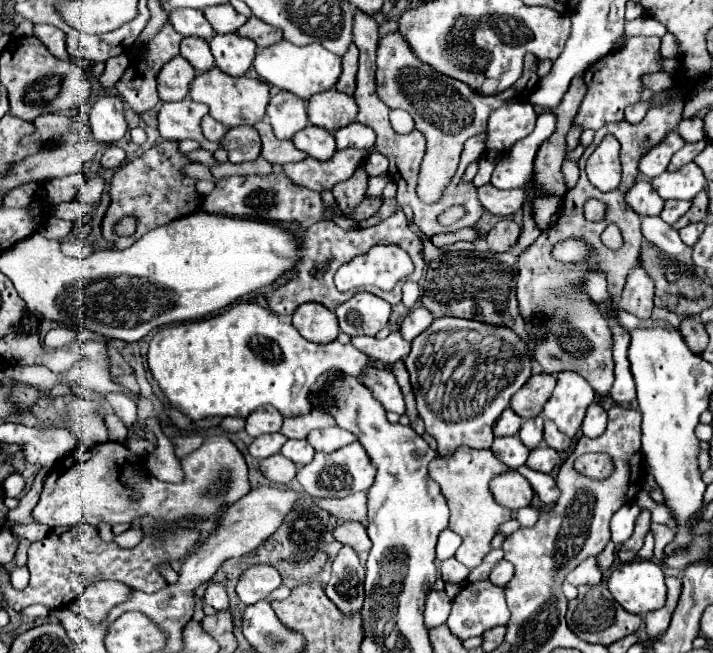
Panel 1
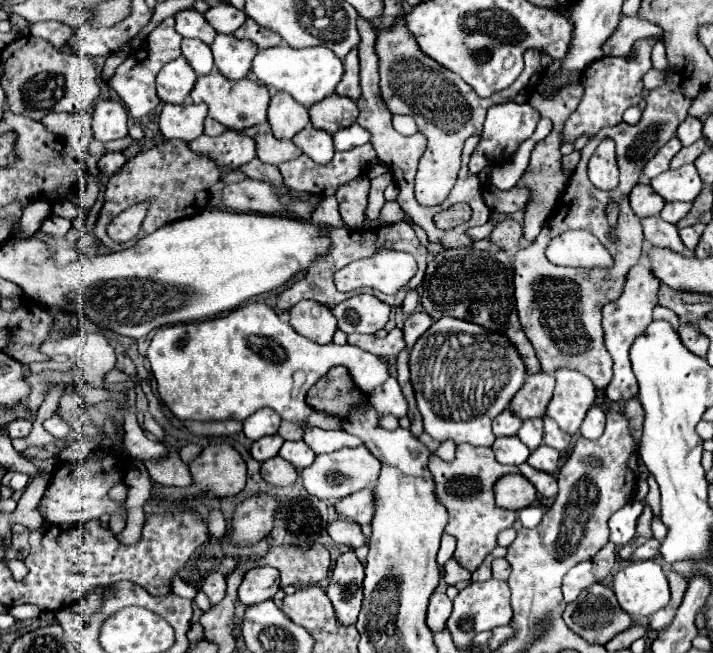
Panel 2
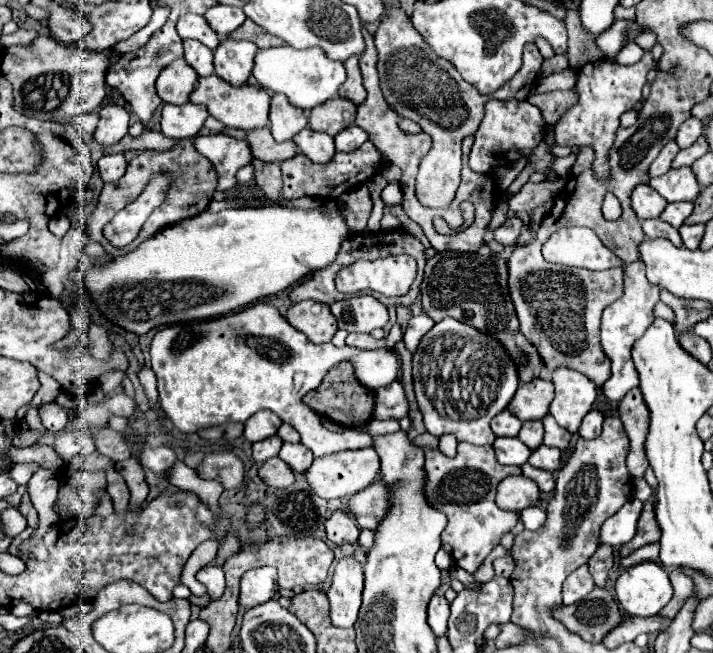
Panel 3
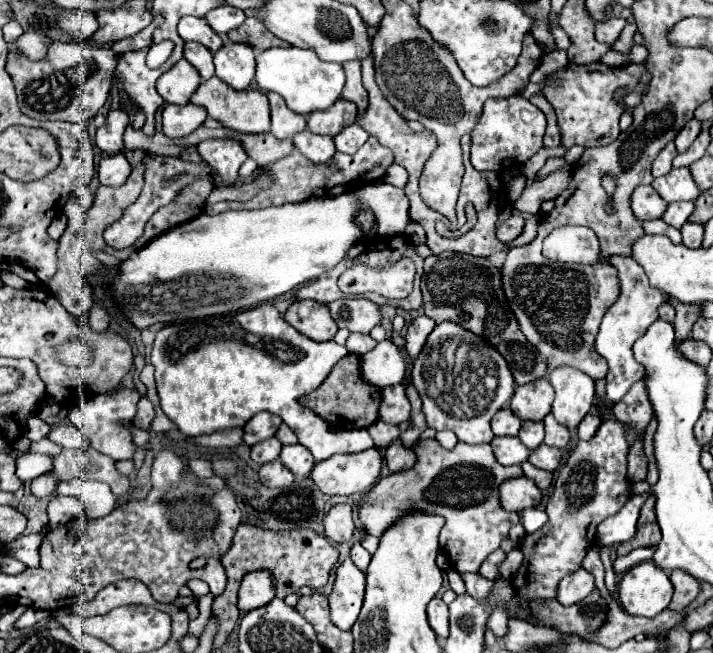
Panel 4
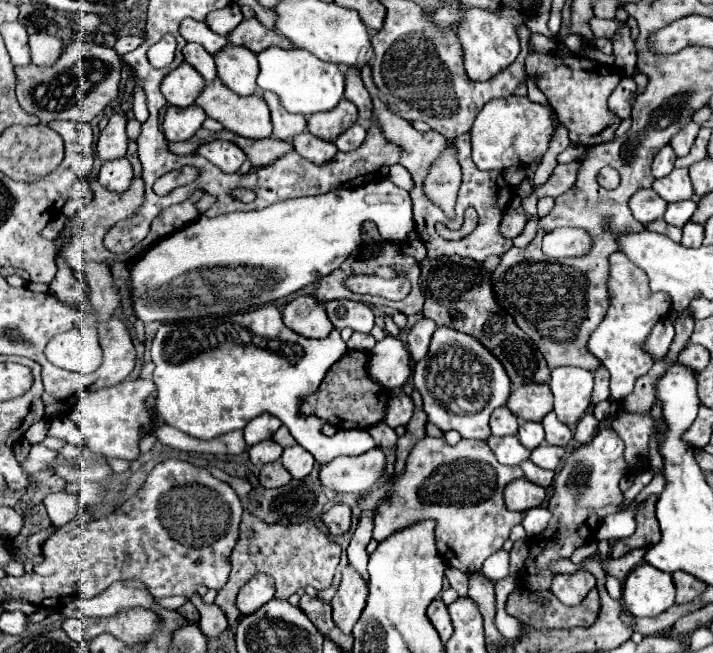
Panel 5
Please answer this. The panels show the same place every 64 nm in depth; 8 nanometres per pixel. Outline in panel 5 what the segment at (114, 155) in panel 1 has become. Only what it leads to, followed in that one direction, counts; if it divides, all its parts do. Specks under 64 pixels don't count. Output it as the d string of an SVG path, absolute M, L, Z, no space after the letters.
M126 158L104 162L98 174L98 182L112 192L128 190L130 180L132 180L132 166Z

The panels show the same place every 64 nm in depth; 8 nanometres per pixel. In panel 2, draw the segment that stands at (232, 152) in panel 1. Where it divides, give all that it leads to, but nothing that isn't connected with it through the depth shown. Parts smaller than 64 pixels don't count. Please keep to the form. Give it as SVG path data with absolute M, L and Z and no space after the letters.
M226 130L214 138L202 134L200 138L188 142L188 148L192 152L210 152L218 164L228 168L238 168L256 158L256 140L238 130Z

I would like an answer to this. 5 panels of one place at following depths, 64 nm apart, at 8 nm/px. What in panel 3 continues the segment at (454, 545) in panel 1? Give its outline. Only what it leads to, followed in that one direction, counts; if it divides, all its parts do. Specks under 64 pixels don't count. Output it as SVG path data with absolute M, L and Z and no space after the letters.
M442 544L442 548L436 554L436 566L440 570L448 570L452 564L452 546L450 544Z

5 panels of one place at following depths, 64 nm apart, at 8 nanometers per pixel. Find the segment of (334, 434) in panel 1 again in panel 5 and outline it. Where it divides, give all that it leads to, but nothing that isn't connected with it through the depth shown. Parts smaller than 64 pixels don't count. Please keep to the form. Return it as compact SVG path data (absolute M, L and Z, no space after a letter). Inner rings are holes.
M274 304L250 312L166 322L150 348L156 366L156 408L166 424L200 440L240 430L258 414L268 412L288 426L318 464L342 454L358 456L376 446L368 430L338 430L336 436L324 436L320 432L324 422L300 412L300 400L316 392L328 368L344 352L346 344L336 328L324 340L304 338L282 324L282 314ZM386 336L371 351L368 371L371 378L384 388L398 388L410 376L410 354L398 338Z

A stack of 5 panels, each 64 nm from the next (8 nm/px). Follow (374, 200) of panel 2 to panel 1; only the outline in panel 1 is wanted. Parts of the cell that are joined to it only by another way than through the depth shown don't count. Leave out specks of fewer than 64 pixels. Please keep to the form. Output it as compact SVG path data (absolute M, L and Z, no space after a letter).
M376 176L376 178L368 178L368 194L370 196L382 196L384 184L388 182L388 176Z

